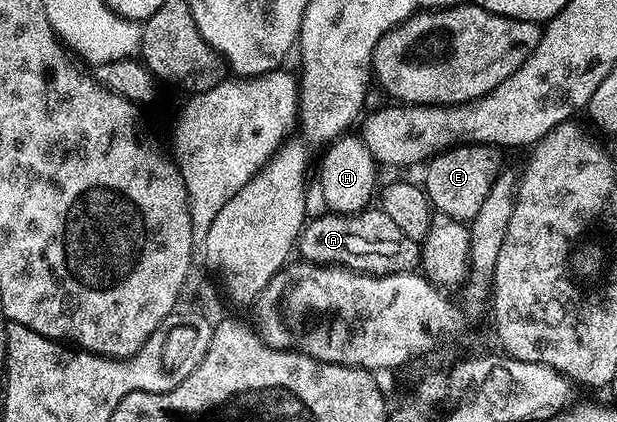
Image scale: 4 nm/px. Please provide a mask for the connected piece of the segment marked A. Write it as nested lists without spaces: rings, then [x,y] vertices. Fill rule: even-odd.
[[[367,208],[359,214],[329,212],[309,219],[298,237],[296,254],[315,266],[343,267],[368,275],[408,273],[420,262],[419,243],[408,240],[404,231],[380,208]]]

